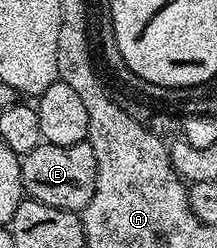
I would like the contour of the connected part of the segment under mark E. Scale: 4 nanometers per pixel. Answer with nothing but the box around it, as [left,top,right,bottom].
[20,141,96,212]

